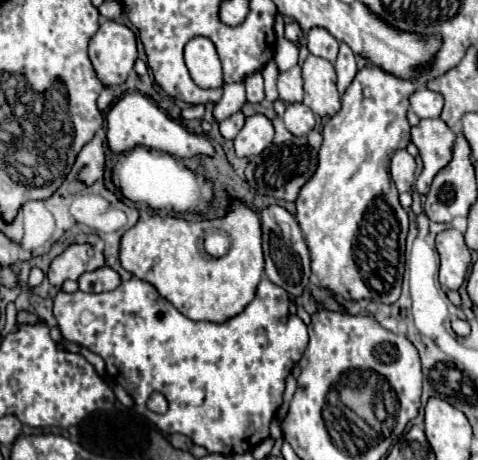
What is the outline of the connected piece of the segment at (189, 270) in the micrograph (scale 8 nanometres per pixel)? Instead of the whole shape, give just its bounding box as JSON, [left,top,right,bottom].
[120,197,264,323]

